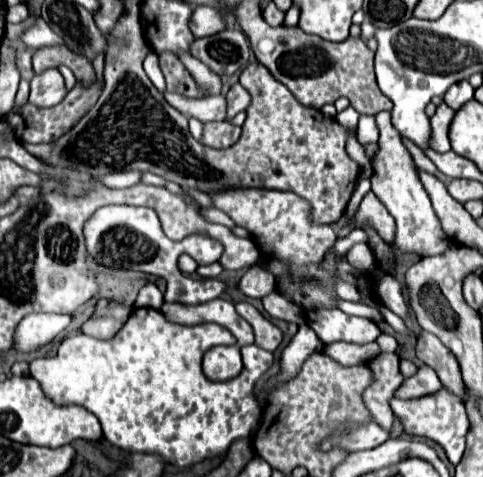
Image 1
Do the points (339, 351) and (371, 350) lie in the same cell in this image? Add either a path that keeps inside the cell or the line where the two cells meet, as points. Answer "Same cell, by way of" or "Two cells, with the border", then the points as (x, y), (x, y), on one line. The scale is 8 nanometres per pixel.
Same cell, by way of (355, 349)

